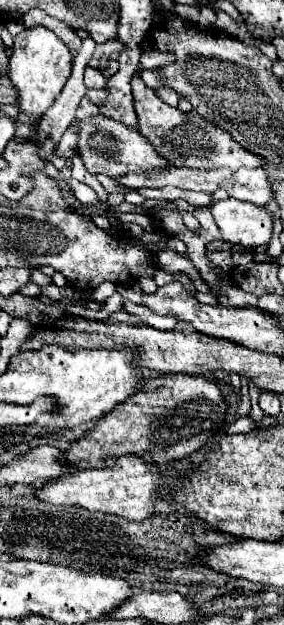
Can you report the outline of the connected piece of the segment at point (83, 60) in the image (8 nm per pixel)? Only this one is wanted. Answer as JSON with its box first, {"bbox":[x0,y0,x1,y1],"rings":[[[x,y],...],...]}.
{"bbox":[37,42,97,170],"rings":[[[83,42],[79,54],[75,54],[71,78],[63,86],[59,98],[55,100],[55,106],[51,106],[51,110],[47,112],[47,118],[43,118],[43,122],[38,125],[37,142],[39,155],[50,161],[58,170],[65,167],[66,160],[52,155],[53,148],[57,146],[59,138],[65,134],[67,126],[75,120],[75,110],[77,110],[81,98],[87,92],[87,88],[83,84],[83,72],[85,72],[87,62],[91,60],[93,50],[95,50],[91,46],[97,46],[97,44]]]}

